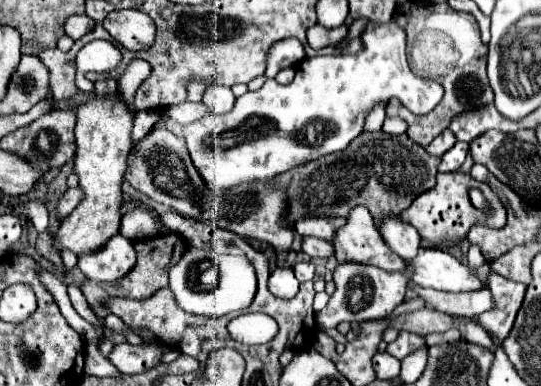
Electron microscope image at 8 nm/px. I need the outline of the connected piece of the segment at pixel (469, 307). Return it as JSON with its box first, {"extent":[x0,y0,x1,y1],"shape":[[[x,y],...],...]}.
{"extent":[409,281,493,317],"shape":[[[409,281],[409,289],[413,289],[425,301],[427,307],[433,307],[449,315],[475,317],[493,307],[491,291],[487,287],[479,291],[471,291],[471,293],[443,293],[435,289],[421,289],[413,281]]]}

